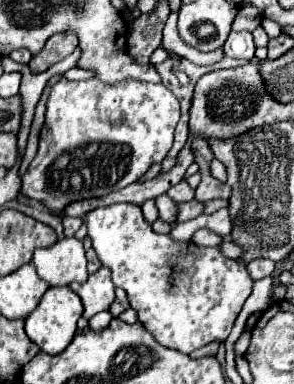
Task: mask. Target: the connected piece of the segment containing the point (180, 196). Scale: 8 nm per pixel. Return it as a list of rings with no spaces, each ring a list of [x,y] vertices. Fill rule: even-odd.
[[[187,181],[177,183],[177,185],[171,189],[171,199],[173,199],[173,201],[191,201],[193,195],[195,195],[195,191],[187,185]]]

